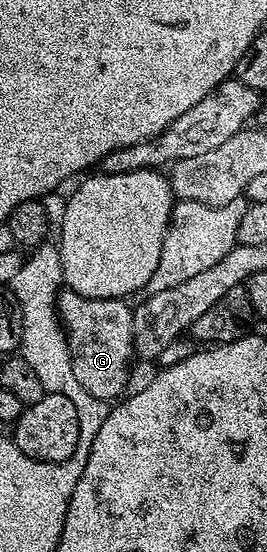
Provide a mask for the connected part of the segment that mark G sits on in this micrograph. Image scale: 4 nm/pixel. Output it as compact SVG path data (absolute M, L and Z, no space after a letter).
M61 288L56 298L56 311L64 327L64 335L68 338L68 350L74 367L74 379L94 395L94 399L112 403L125 396L124 388L128 385L128 364L134 361L132 340L134 339L133 306L124 299L90 299L78 295L73 289Z

